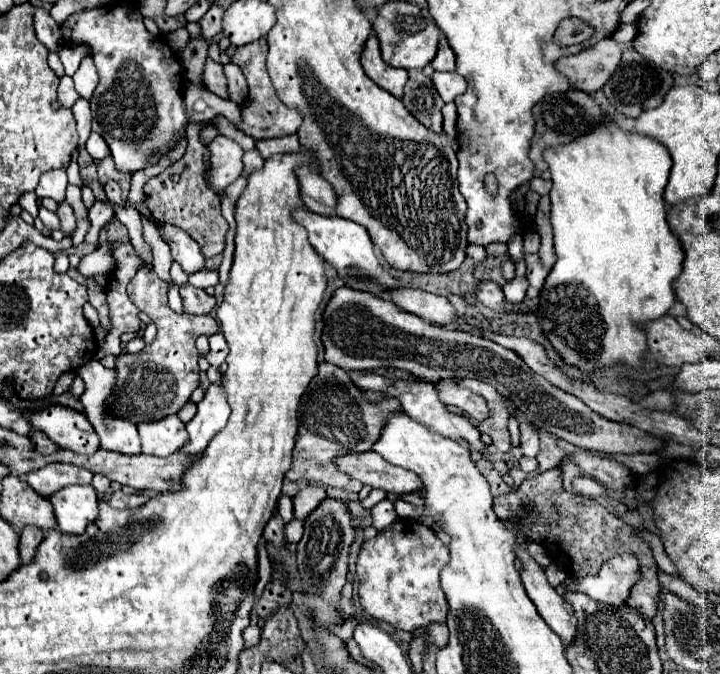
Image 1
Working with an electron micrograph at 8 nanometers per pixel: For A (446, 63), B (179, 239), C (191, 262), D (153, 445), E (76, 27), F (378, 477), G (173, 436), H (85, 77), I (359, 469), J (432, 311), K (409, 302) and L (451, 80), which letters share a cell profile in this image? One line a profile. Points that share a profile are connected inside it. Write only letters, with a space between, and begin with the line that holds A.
A
B C
D G
E
F I
H
J K
L

